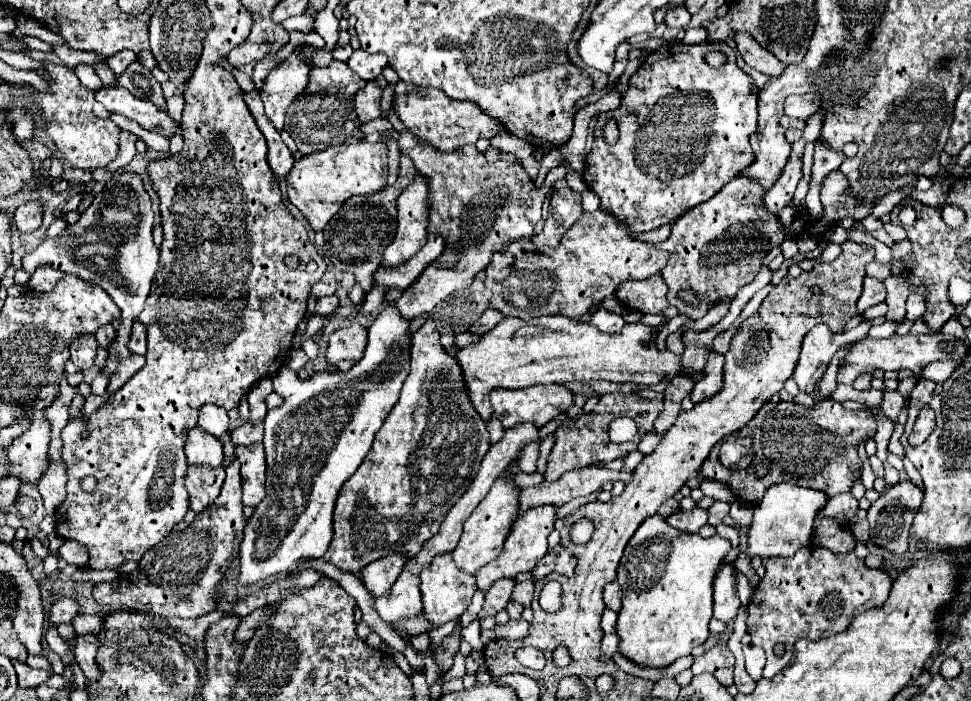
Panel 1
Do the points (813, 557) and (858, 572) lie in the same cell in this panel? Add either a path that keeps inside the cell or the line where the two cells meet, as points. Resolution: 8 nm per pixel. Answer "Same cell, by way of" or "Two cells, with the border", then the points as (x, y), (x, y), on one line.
Same cell, by way of (836, 568)

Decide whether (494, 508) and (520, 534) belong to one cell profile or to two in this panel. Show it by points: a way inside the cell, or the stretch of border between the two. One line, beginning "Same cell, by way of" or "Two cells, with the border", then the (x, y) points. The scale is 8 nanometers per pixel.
Two cells, with the border (475, 575), (501, 553), (504, 541), (507, 539), (511, 529), (511, 522), (520, 511)

